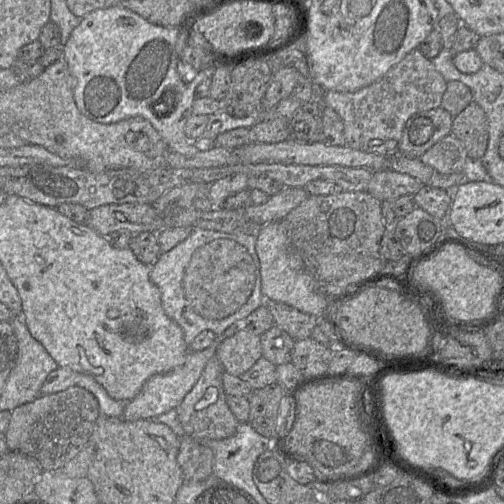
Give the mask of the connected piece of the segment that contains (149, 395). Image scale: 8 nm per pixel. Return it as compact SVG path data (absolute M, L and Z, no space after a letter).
M219 337L217 342L213 342L202 351L190 351L189 346L189 354L185 363L170 372L149 378L137 396L127 403L122 418L127 421L151 419L176 409L199 380L208 361L216 355L217 347L221 342L221 337Z

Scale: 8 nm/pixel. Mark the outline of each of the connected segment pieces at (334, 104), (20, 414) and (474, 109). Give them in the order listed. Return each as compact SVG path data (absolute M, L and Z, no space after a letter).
M419 49L408 53L393 66L381 79L356 92L324 91L323 104L330 106L341 118L344 126L345 145L366 153L376 153L384 157L398 155L398 144L407 120L419 113L440 107L447 82L425 58Z
M72 386L57 393L40 395L34 401L14 408L4 435L10 451L35 457L43 470L82 478L87 477L93 461L89 439L99 416L96 397L84 388Z
M472 101L461 113L453 117L451 134L465 147L471 159L481 159L488 146L488 124L483 109Z

